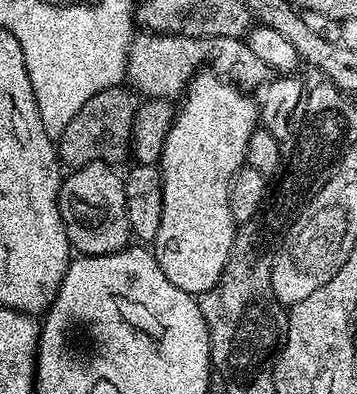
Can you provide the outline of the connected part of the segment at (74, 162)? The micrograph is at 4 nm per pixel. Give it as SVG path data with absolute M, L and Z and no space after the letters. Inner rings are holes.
M124 85L94 93L94 97L90 97L90 101L86 101L86 105L74 113L74 121L66 125L58 141L61 164L65 168L75 169L91 163L120 165L124 158L127 160L132 146L134 117L140 105L137 92Z

